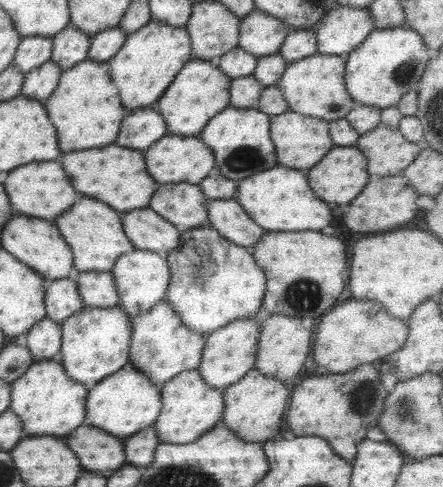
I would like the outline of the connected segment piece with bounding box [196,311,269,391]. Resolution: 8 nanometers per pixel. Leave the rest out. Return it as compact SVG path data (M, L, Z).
M258 312L255 316L241 318L228 323L221 329L215 330L205 337L202 361L198 365L198 371L206 386L212 386L216 390L223 391L241 380L249 370L254 369L256 361L256 349L258 349L261 321L269 316L266 312Z

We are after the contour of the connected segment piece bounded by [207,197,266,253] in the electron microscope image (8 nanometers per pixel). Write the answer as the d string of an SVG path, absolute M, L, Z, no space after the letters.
M236 197L210 200L207 217L208 226L215 228L226 240L246 248L251 253L266 232L250 218Z

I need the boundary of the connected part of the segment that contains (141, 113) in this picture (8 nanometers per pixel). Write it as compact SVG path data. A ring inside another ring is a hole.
M136 108L128 114L122 122L120 136L115 142L118 146L134 148L134 150L147 150L157 140L166 136L167 126L159 112L150 108ZM132 130L132 138L130 138Z

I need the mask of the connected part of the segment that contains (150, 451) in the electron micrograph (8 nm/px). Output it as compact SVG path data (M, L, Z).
M153 425L125 439L126 464L145 468L154 458L155 450L161 440Z

